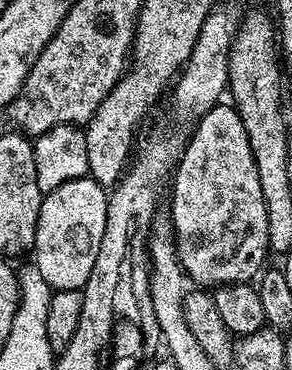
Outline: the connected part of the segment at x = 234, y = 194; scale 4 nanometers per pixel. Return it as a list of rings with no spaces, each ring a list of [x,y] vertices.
[[[215,105],[199,119],[197,127],[184,143],[181,158],[171,176],[172,186],[173,233],[177,255],[181,257],[181,268],[188,281],[201,288],[216,288],[231,282],[252,283],[266,265],[265,254],[270,253],[267,204],[263,204],[259,168],[255,168],[255,156],[251,156],[251,140],[247,140],[247,128],[243,128],[243,120],[232,105]]]

